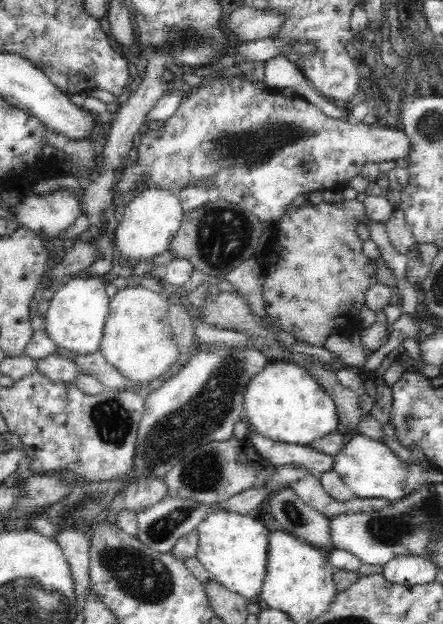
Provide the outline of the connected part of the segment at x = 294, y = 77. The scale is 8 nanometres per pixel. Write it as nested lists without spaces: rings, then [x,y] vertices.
[[[282,54],[264,62],[263,81],[267,90],[293,89],[295,95],[304,97],[312,104],[319,106],[332,119],[340,119],[346,122],[353,121],[351,114],[346,114],[327,97],[312,90],[298,66]]]

